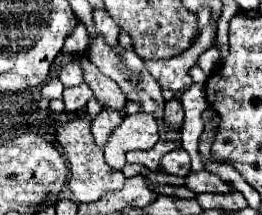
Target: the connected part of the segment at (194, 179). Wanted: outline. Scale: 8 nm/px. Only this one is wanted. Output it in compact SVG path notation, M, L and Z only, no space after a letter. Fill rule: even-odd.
M198 171L198 173L188 173L186 177L186 187L192 191L210 191L210 193L232 193L234 187L230 181L222 181L218 175L210 173L210 171Z

